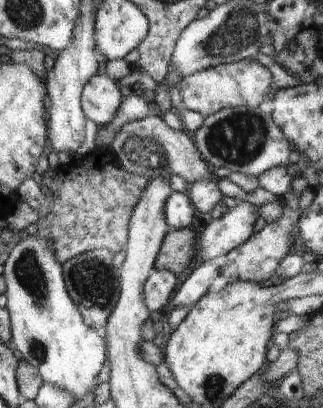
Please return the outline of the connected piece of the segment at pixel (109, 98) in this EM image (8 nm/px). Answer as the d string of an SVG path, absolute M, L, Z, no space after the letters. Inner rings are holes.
M99 71L84 85L81 107L85 118L99 127L108 125L121 105L123 95L116 80Z

